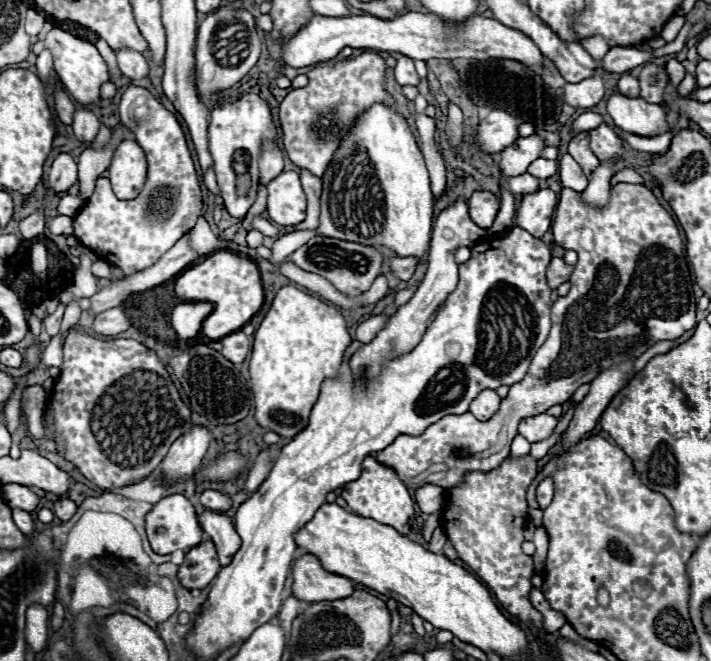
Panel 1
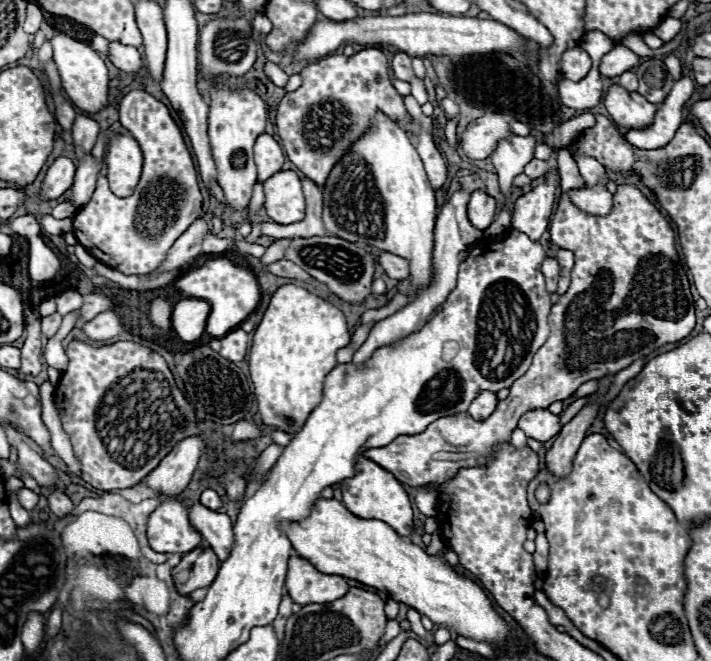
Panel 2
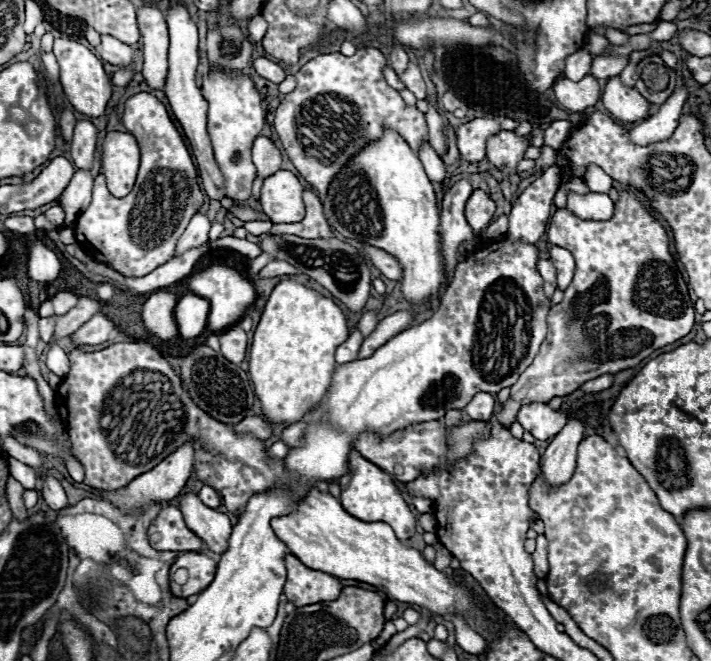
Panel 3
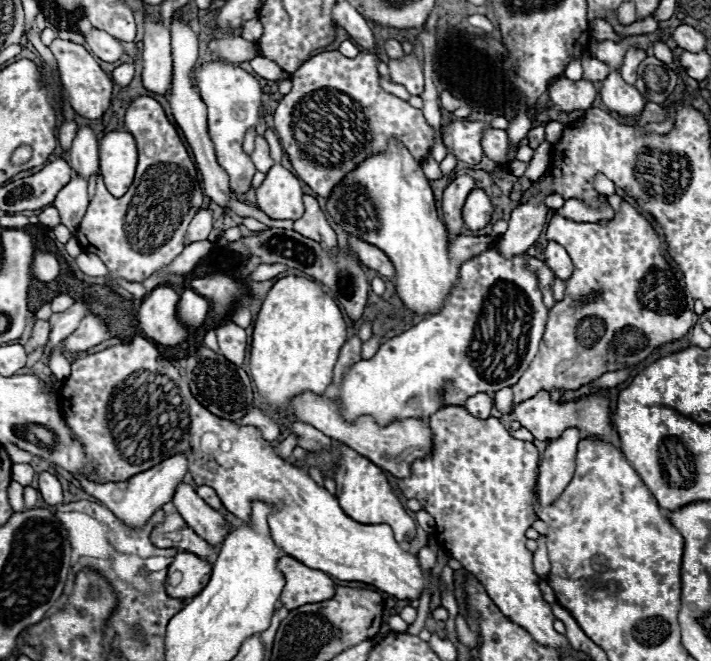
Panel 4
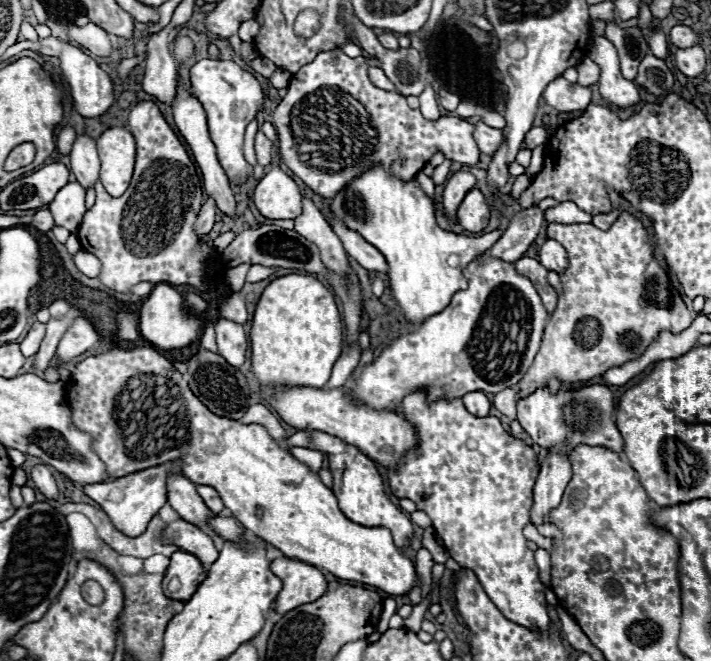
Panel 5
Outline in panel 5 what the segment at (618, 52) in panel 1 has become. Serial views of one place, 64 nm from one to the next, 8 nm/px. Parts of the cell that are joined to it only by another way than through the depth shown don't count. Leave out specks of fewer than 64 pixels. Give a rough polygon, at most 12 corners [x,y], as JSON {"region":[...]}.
{"region":[[590,58],[578,64],[578,86],[592,86],[600,68]]}

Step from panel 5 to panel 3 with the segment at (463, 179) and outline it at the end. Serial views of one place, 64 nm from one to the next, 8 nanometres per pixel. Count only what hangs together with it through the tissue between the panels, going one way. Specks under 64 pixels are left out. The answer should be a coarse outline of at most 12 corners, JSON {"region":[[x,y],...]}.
{"region":[[458,180],[442,200],[440,240],[446,274],[458,264],[456,248],[478,234],[464,218],[472,194]]}

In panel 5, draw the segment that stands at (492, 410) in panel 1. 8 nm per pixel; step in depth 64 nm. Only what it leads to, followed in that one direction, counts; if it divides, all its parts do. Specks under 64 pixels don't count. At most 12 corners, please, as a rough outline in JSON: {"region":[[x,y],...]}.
{"region":[[482,392],[462,396],[472,416],[488,416],[490,400]]}

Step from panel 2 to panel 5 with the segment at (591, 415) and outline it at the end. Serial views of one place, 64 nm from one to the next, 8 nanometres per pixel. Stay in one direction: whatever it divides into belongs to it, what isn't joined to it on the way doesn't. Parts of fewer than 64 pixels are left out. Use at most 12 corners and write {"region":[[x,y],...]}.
{"region":[[548,452],[534,484],[530,522],[548,524],[560,504],[572,466]]}

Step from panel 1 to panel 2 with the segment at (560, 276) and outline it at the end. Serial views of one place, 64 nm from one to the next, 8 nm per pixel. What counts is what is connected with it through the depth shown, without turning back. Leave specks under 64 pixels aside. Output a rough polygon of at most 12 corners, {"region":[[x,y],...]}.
{"region":[[544,258],[546,290],[556,292],[560,278],[556,258]]}

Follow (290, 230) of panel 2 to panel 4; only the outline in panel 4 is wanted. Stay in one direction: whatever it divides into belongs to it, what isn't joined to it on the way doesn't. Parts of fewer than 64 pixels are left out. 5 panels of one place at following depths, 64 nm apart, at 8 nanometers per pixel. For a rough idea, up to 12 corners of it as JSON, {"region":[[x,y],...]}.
{"region":[[304,196],[306,212],[294,230],[322,248],[338,248],[336,232],[312,196]]}

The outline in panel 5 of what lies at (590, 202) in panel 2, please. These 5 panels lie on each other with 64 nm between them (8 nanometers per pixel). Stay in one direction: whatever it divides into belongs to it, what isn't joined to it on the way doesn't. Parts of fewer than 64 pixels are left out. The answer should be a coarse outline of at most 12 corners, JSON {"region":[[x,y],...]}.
{"region":[[574,202],[544,212],[548,224],[588,224],[592,216]]}

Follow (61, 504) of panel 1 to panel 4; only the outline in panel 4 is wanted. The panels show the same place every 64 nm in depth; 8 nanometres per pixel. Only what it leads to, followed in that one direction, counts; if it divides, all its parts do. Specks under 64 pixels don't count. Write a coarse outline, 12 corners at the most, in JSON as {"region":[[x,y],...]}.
{"region":[[38,472],[38,490],[50,506],[62,504],[54,474]]}

